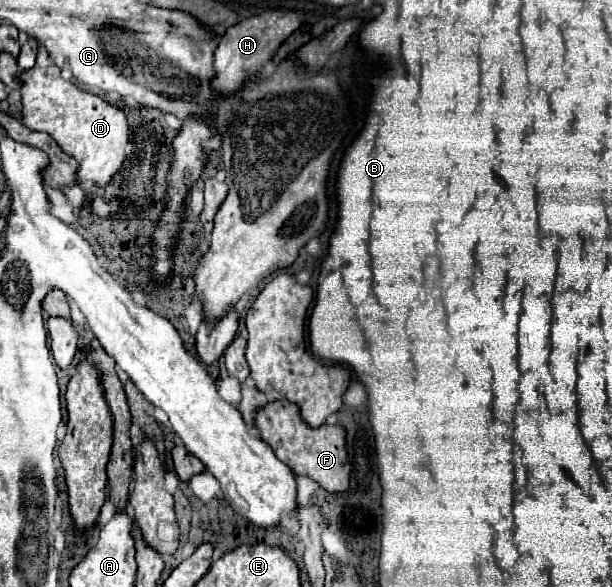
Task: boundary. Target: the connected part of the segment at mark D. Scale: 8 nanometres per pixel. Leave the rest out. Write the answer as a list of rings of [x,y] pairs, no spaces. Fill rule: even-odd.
[[[51,64],[47,68],[33,66],[23,72],[23,124],[29,130],[47,132],[63,152],[75,156],[79,162],[79,180],[97,182],[107,186],[115,172],[121,170],[127,160],[125,146],[129,142],[129,126],[123,110],[107,104],[95,94],[79,90],[73,82],[65,82],[59,66]]]

